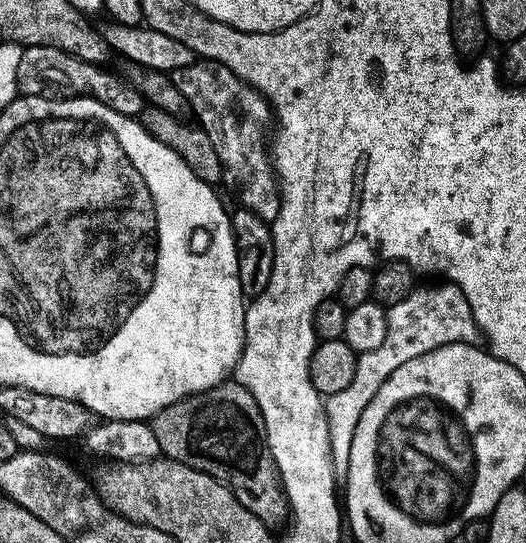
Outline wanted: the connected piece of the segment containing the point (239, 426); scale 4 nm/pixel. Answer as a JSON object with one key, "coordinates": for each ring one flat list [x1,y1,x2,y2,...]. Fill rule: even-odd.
{"coordinates":[[224,380,203,393,194,393,164,407,154,414,152,428,163,458,212,475,221,485,229,487,240,504,261,521,273,523,285,516,285,498,266,445,260,407,237,380]]}

